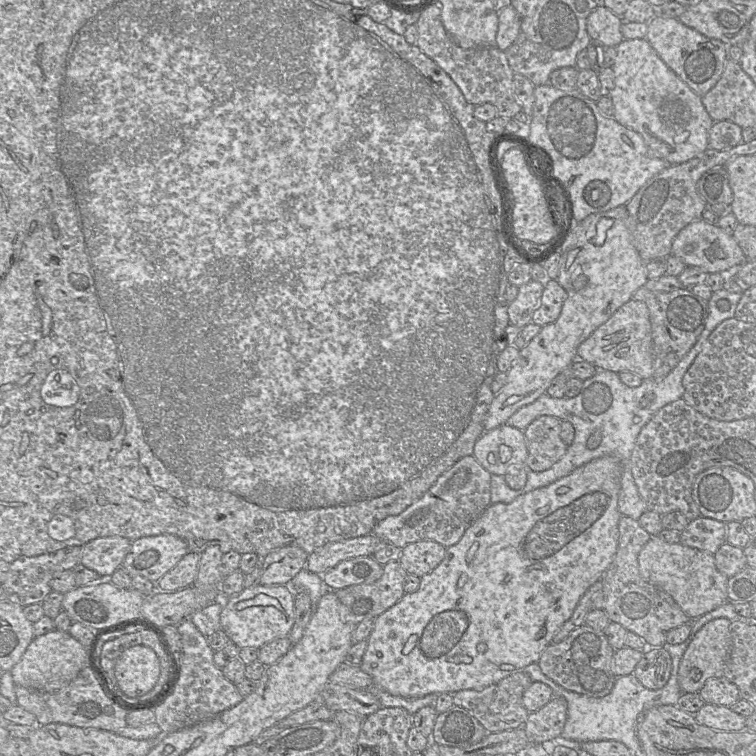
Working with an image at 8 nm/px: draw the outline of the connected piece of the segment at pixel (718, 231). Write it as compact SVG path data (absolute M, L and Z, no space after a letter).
M703 218L689 223L679 231L672 243L671 255L680 258L686 266L700 268L708 274L719 272L726 275L746 262L746 257L733 234Z

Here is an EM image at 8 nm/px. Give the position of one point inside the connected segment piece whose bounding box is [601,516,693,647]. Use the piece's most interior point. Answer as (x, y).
(641, 608)

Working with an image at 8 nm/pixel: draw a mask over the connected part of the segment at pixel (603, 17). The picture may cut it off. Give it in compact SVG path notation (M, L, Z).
M600 3L588 16L586 29L592 42L603 47L617 47L624 39L621 33L622 23L622 17Z

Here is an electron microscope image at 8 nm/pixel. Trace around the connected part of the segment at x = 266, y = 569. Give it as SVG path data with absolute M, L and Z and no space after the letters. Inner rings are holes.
M298 546L275 549L262 558L260 585L289 585L292 579L305 568L308 553Z

